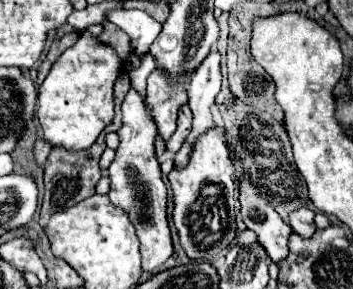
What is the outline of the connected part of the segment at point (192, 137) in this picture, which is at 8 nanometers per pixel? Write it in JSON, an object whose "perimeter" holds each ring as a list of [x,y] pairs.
{"perimeter":[[[208,54],[206,60],[198,66],[198,70],[192,74],[188,88],[188,106],[194,114],[194,122],[192,122],[192,130],[186,136],[186,142],[182,144],[182,148],[174,154],[174,168],[182,168],[186,166],[194,142],[206,134],[206,130],[214,128],[214,120],[212,120],[212,112],[210,106],[214,104],[216,94],[220,92],[220,56],[218,54]]]}

